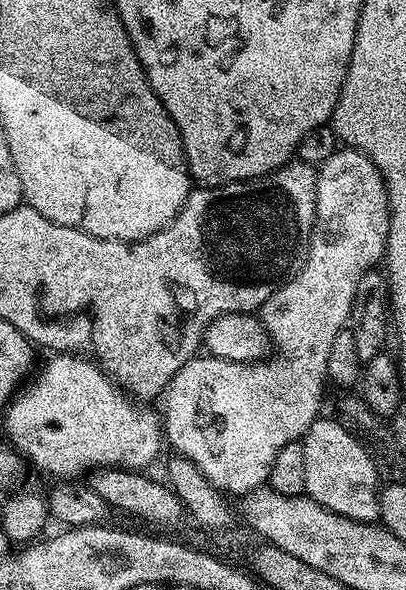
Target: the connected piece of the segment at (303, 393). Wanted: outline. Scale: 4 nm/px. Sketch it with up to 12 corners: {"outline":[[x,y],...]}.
{"outline":[[317,168],[303,267],[260,306],[275,352],[197,355],[167,444],[236,499],[321,416],[330,343],[386,257],[383,175]]}

